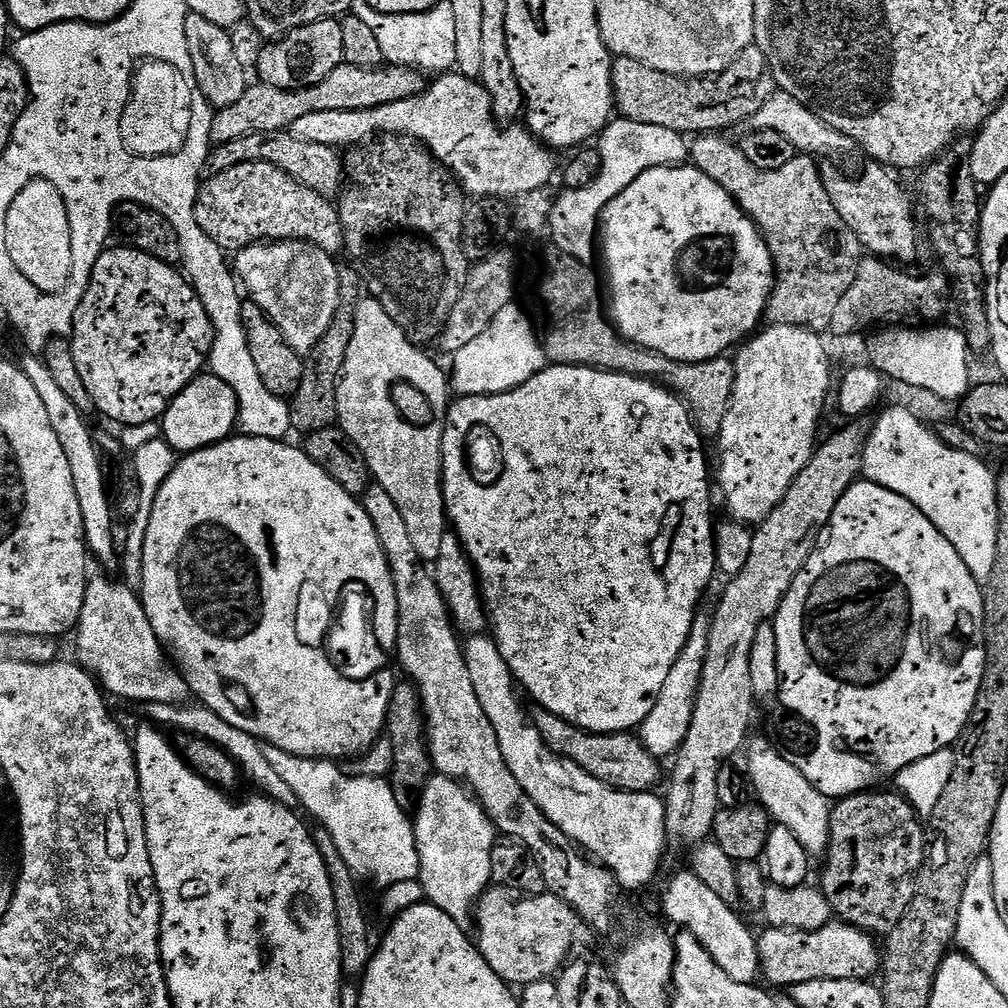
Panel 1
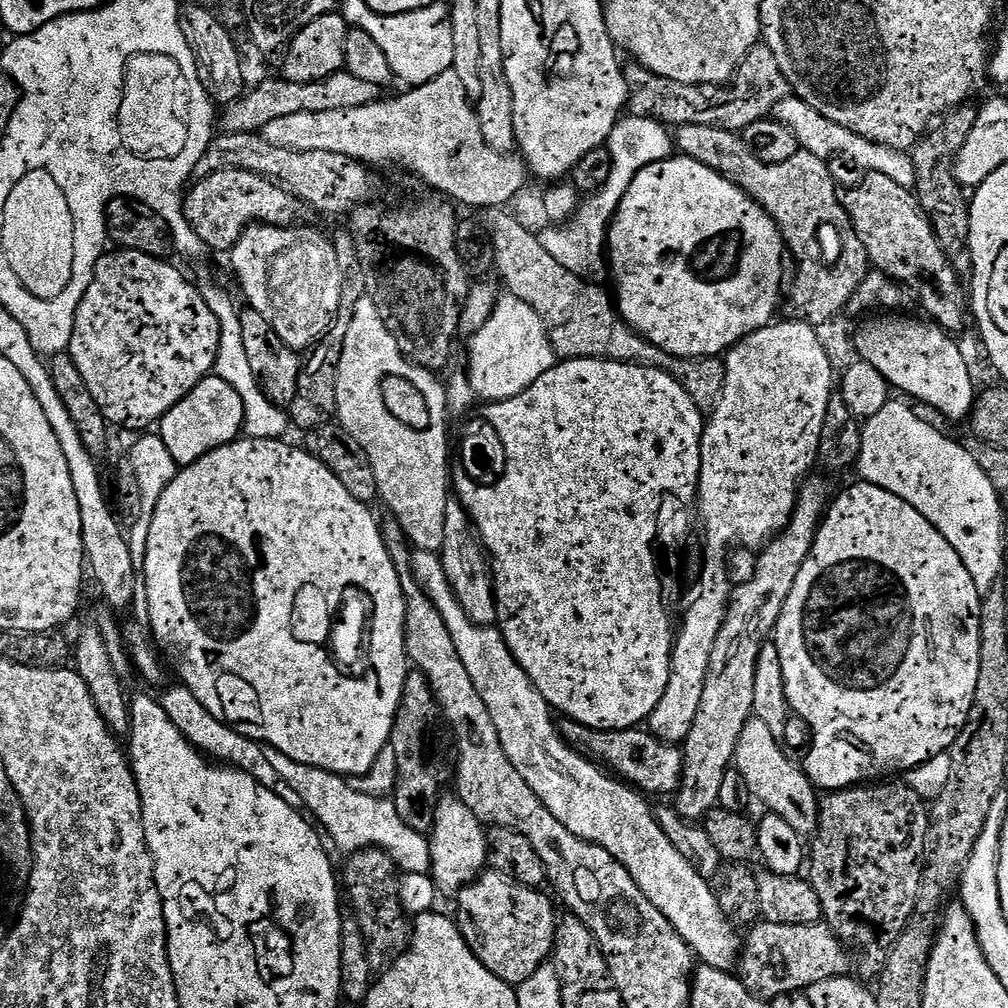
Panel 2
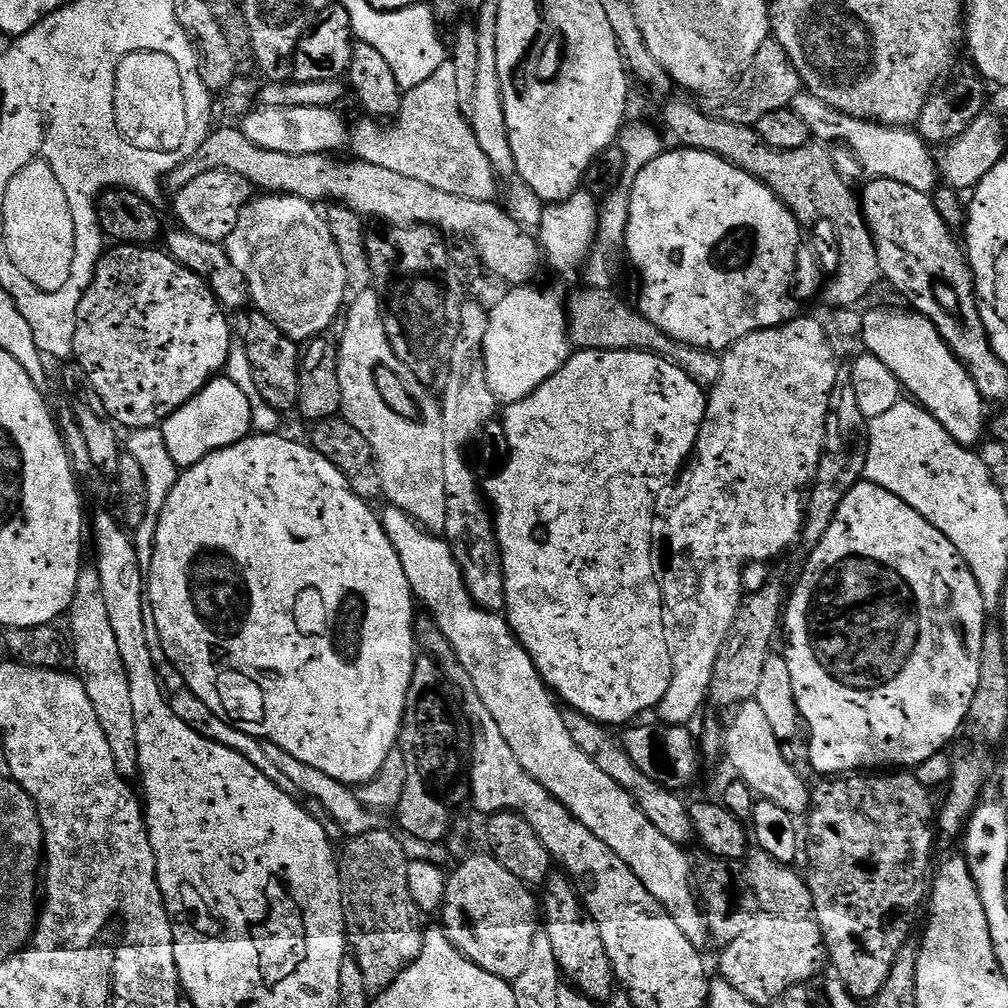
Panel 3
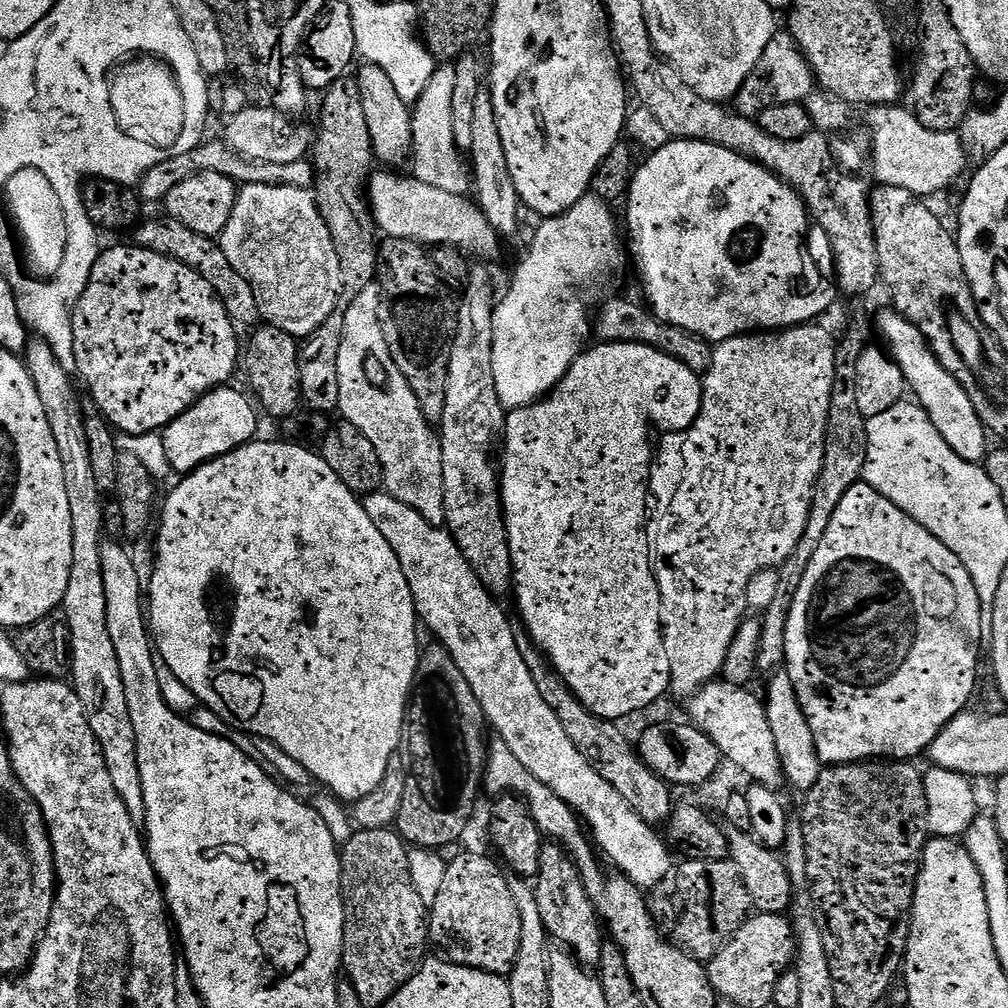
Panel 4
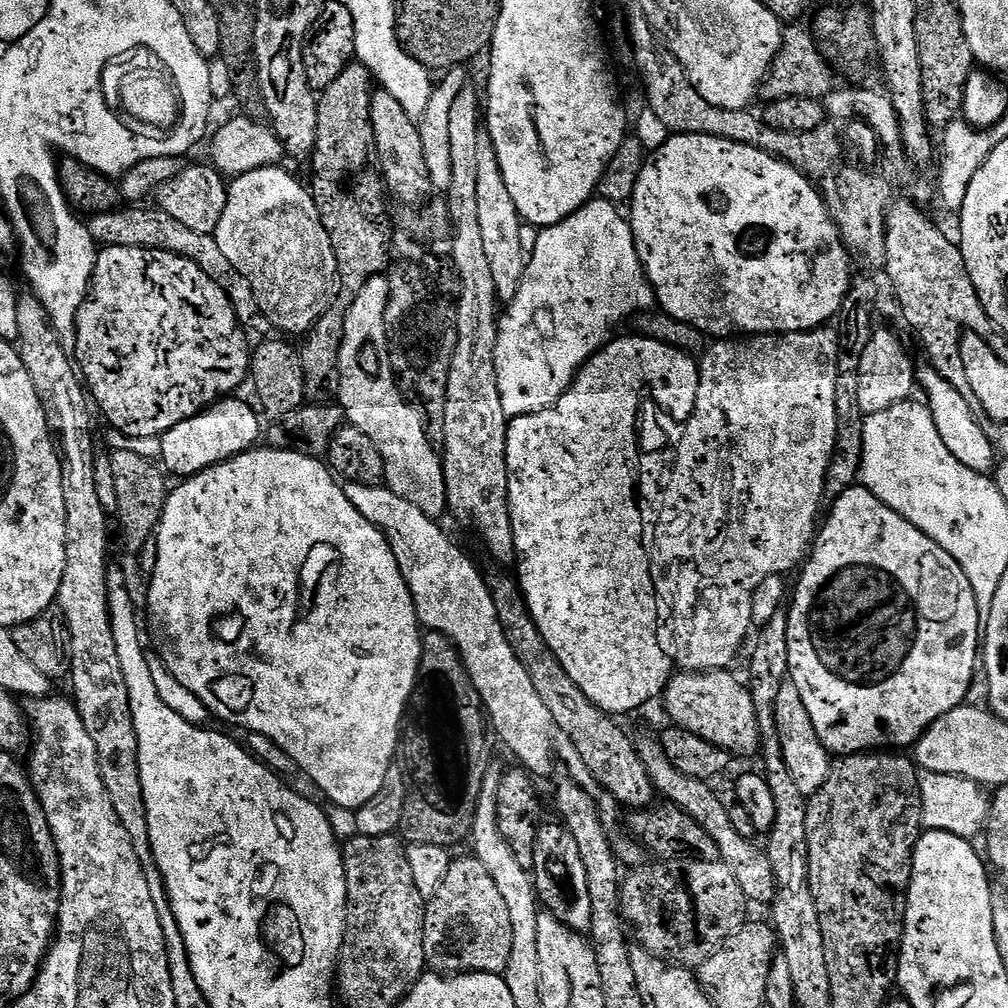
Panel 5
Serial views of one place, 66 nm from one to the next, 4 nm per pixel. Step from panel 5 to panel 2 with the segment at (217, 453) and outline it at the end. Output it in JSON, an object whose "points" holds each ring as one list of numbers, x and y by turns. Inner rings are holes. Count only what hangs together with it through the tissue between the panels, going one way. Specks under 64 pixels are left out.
{"points":[[210,374,159,421,158,435,181,467,188,467,206,453,230,444,243,431,245,407,238,392,220,376]]}

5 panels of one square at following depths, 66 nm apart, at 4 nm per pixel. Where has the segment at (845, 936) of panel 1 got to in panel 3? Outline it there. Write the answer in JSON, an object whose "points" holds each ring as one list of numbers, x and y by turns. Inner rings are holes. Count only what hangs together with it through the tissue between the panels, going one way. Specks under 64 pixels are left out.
{"points":[[761,911,752,916,750,922,746,922,746,930,742,930,742,934,734,938,734,942,723,945,721,952,724,953,720,956,719,975,726,982,730,982,730,986,734,986,734,990,738,990,742,998,750,998,750,1002,754,1002,757,1006,772,1004,775,1000,777,1003,786,990,799,984,807,985,808,980,814,979,823,970,824,964,826,968,829,963,828,949,824,946,824,936,820,933,815,919,774,918,774,914]]}

